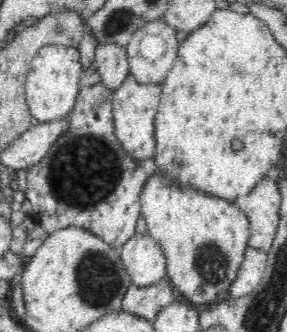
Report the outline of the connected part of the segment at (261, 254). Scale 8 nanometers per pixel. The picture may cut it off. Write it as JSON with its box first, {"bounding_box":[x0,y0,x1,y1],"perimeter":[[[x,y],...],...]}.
{"bounding_box":[227,246,268,299],"perimeter":[[[248,246],[238,270],[237,278],[231,285],[227,296],[233,299],[241,299],[260,286],[266,271],[267,260],[268,254],[266,251]]]}

